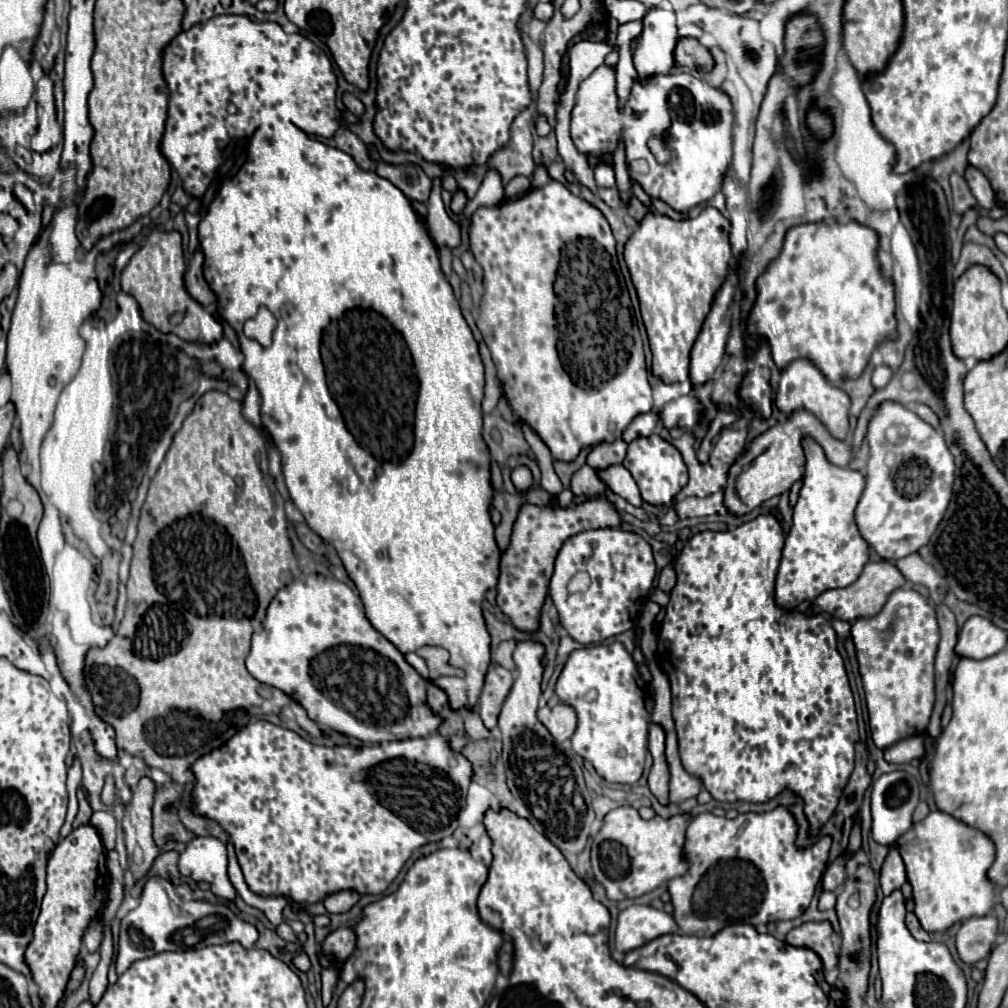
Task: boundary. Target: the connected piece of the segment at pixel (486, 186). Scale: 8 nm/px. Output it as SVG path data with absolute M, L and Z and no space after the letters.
M489 169L481 181L481 187L477 191L477 195L467 203L465 207L465 215L469 217L471 213L475 213L479 209L479 205L483 207L493 207L499 205L505 199L503 193L503 183L501 183L501 175L495 169Z

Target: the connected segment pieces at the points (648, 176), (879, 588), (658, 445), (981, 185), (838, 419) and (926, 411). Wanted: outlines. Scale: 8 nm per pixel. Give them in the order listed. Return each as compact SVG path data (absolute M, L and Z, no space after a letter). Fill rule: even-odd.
M599 65L579 85L570 121L570 133L577 151L583 155L613 154L621 141L629 175L647 195L665 201L679 213L687 213L699 203L709 203L719 191L723 173L731 163L729 97L721 89L685 73L637 79L623 113L615 91L615 69L609 65ZM693 105L701 105L701 109L693 109ZM659 115L665 115L667 119L661 121ZM661 127L677 129L677 141L669 145L669 131L666 138L662 133L653 137Z
M879 561L879 563L867 563L863 573L859 575L859 579L849 585L849 587L843 587L843 589L831 589L831 591L825 591L823 595L819 595L815 601L813 601L813 611L819 613L819 611L825 611L829 615L835 615L839 617L841 621L855 621L859 617L873 617L881 611L881 607L885 605L887 597L899 589L901 585L905 583L905 577L899 573L899 569L895 565L891 565L889 561Z
M651 433L647 437L637 437L635 441L631 441L627 447L627 457L623 461L623 467L631 471L635 483L639 485L643 501L651 505L671 505L673 497L687 483L687 469L681 453L671 443L661 439L657 433Z
M967 165L967 169L965 169L965 181L967 181L971 193L975 195L977 203L979 203L983 209L991 211L991 209L995 207L995 195L993 195L993 189L991 189L987 177L985 177L977 167Z
M797 359L791 361L785 369L781 369L781 379L779 379L779 389L777 389L777 407L783 413L791 413L795 409L807 409L811 411L825 427L827 431L837 437L837 439L847 439L849 435L849 397L843 389L831 385L825 375L811 363L805 359Z
M919 403L919 405L915 407L915 413L917 413L923 421L927 421L927 423L933 425L935 429L939 429L939 425L937 425L937 415L935 415L927 405L921 405L921 403Z

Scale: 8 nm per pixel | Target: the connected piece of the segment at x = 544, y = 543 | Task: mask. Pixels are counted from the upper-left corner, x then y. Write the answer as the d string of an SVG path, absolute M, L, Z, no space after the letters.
M605 493L595 495L583 503L571 503L559 507L553 499L551 505L525 503L519 509L517 521L513 523L513 533L507 549L501 553L499 561L499 581L497 581L497 607L513 621L519 631L535 633L539 631L539 615L549 591L549 579L553 575L555 557L571 535L587 529L599 527L621 527L621 515L615 505L605 497Z

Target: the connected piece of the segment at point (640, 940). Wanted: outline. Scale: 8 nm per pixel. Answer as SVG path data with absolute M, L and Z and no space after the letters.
M631 905L619 913L615 947L621 953L629 953L669 933L679 933L679 927L671 915L649 905Z

